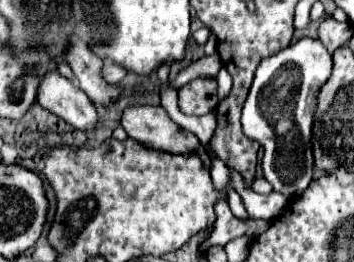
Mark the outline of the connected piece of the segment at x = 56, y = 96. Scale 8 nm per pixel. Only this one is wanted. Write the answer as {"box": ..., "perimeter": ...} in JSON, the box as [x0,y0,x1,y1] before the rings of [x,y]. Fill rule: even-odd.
{"box":[37,72,99,130],"perimeter":[[[49,72],[41,80],[37,104],[57,114],[77,130],[91,130],[99,122],[97,108],[89,96],[59,72]]]}

